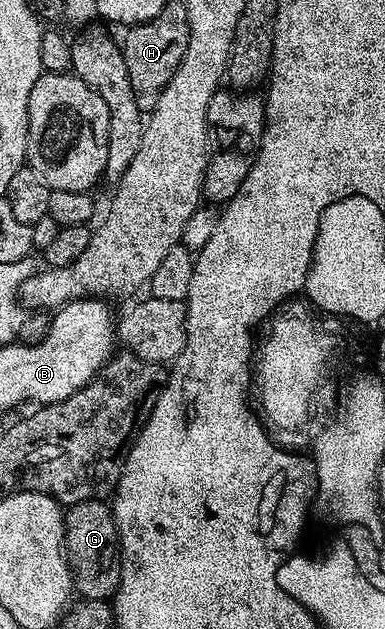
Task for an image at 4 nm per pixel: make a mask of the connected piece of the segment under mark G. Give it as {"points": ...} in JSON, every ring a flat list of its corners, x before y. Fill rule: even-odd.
{"points":[[106,500,82,501,66,510,65,548,78,596,88,601,114,598,121,579,119,532,112,506]]}

